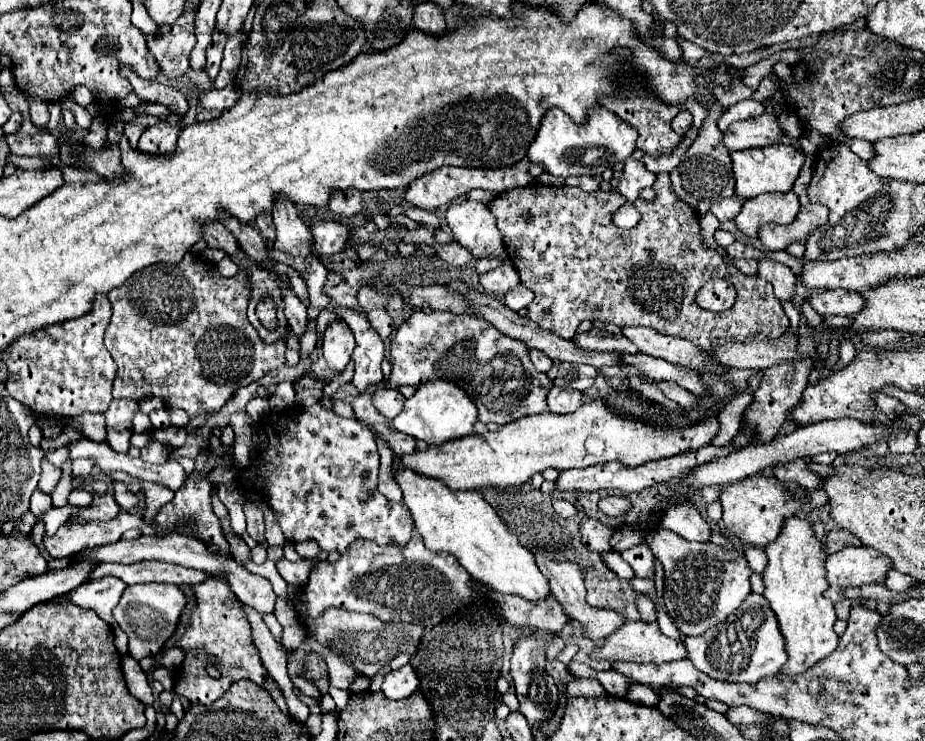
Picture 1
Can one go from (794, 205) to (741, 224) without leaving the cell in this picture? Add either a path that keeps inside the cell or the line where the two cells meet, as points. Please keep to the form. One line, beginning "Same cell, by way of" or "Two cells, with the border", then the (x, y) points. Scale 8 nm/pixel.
Same cell, by way of (764, 209)

